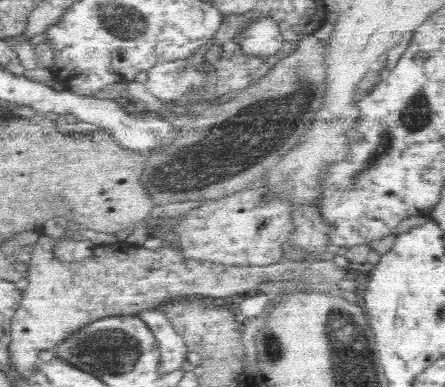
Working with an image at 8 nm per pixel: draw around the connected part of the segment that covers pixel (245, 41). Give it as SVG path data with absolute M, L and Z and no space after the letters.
M272 19L253 21L245 32L247 34L239 35L236 41L251 56L272 56L285 42L279 24Z

